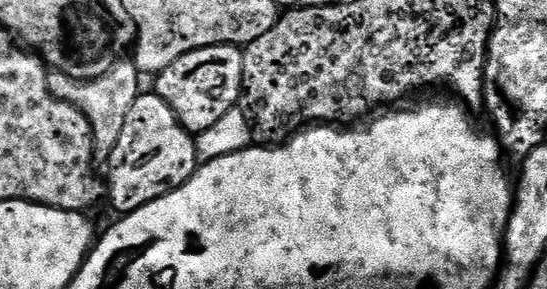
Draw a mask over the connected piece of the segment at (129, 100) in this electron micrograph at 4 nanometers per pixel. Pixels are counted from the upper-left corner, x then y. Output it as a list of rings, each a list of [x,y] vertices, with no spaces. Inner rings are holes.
[[[128,58],[121,60],[119,64],[96,80],[75,80],[72,76],[67,76],[65,72],[55,70],[48,73],[48,85],[54,98],[70,102],[86,114],[92,126],[92,137],[96,142],[96,155],[100,158],[111,156],[114,146],[118,146],[122,126],[126,126],[126,114],[130,114],[134,102],[142,95],[140,80],[142,80],[142,73]]]

